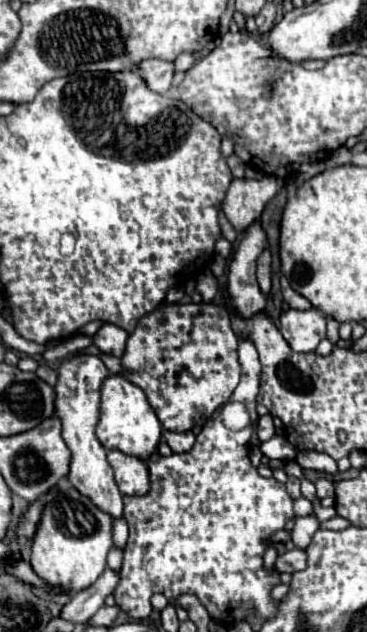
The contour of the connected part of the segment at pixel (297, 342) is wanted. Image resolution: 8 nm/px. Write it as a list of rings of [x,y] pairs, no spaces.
[[[317,308],[287,310],[279,316],[279,332],[293,352],[313,352],[325,338],[325,316]]]

